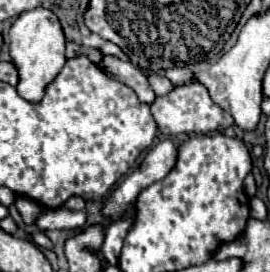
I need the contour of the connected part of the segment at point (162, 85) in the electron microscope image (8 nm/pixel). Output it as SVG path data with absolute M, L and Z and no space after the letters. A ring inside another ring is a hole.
M154 75L148 81L150 81L150 85L152 85L152 89L154 89L156 95L168 95L172 89L176 89L176 85L170 79L160 77L160 75Z

